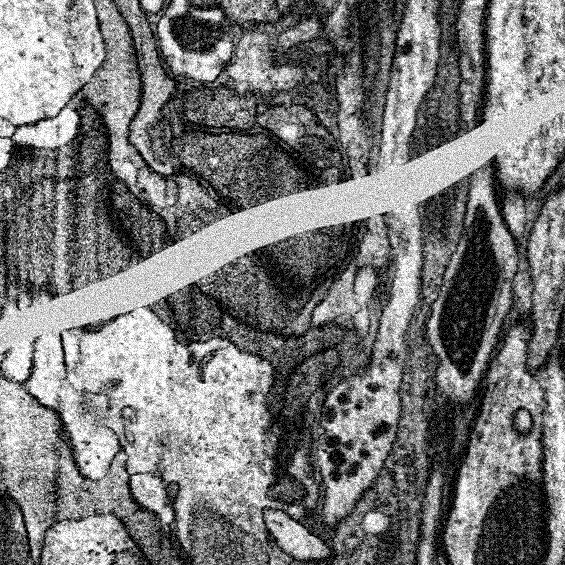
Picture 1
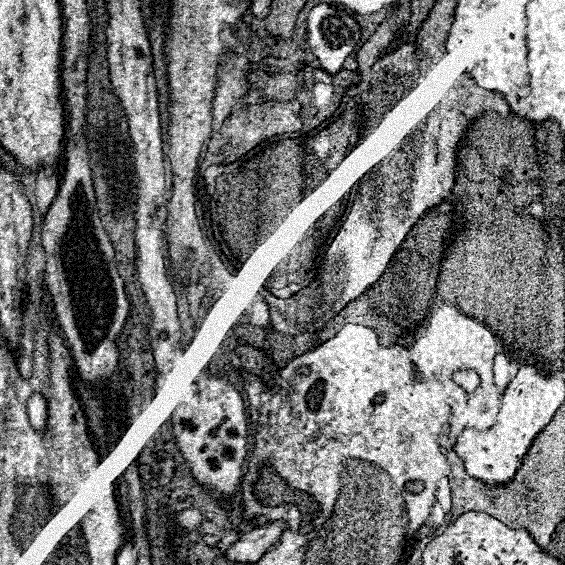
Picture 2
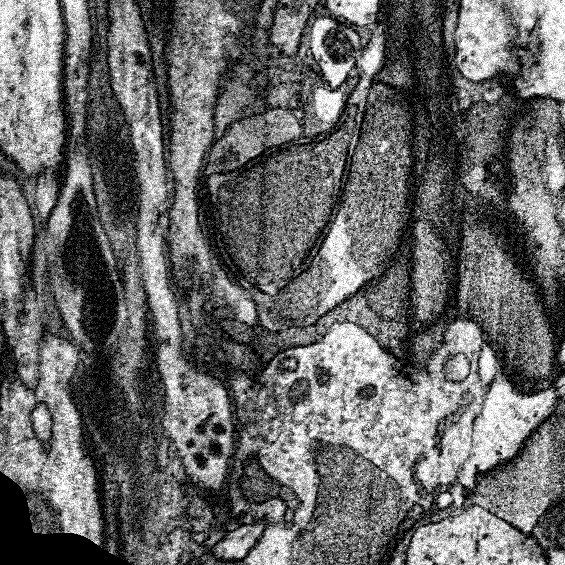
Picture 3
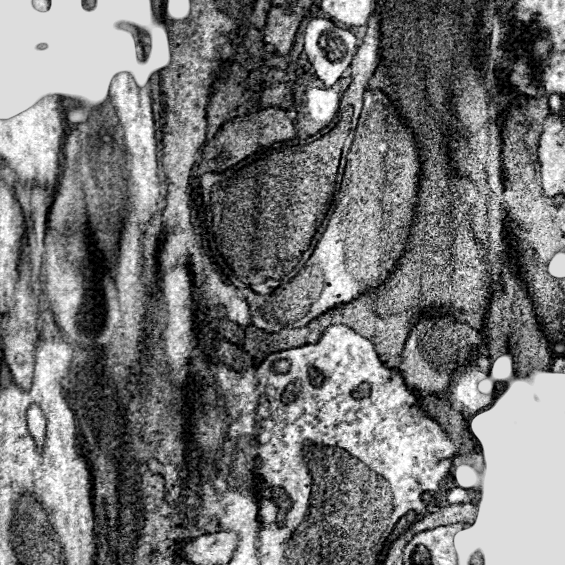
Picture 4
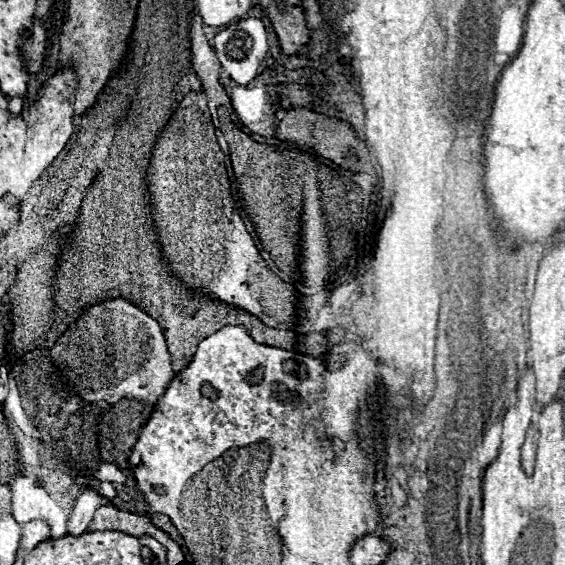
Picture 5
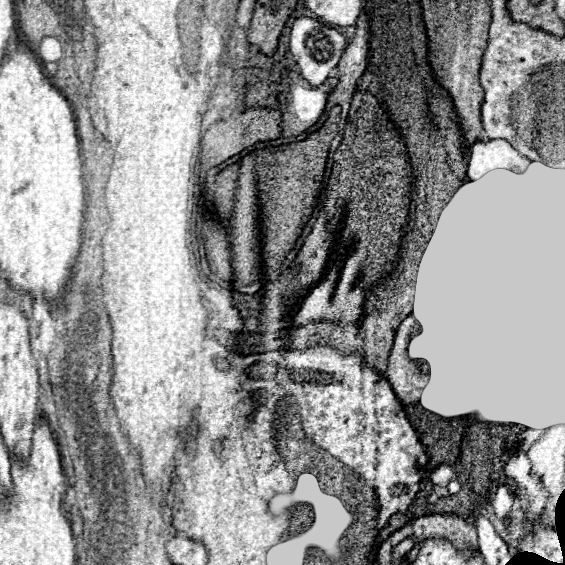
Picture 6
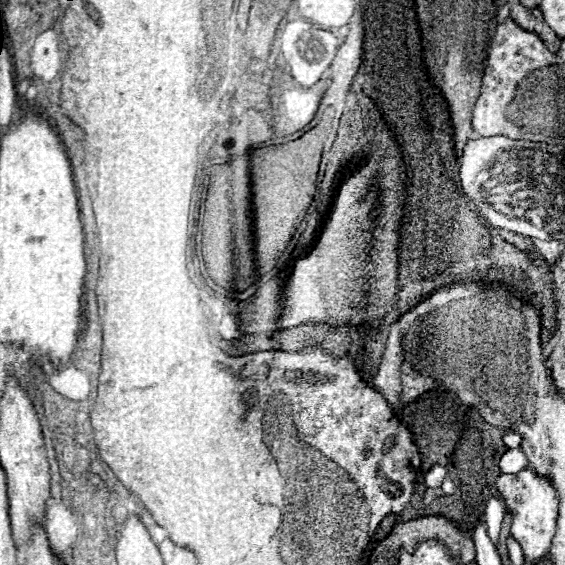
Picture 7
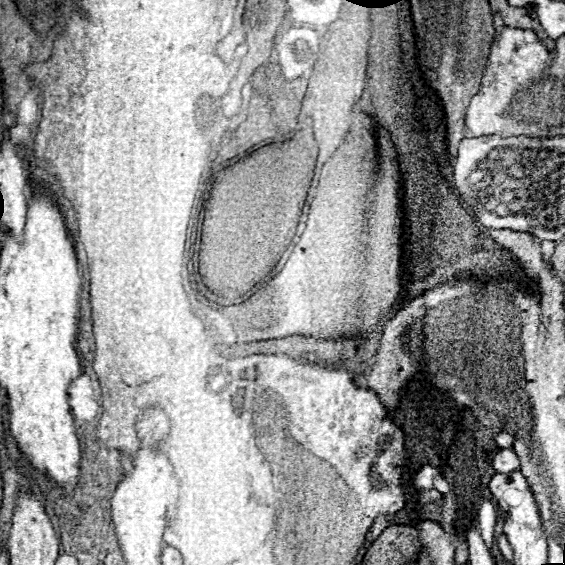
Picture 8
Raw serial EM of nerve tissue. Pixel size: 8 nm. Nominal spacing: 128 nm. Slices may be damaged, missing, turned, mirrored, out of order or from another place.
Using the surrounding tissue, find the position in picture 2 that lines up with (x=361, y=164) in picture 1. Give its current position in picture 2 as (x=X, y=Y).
(x=187, y=172)

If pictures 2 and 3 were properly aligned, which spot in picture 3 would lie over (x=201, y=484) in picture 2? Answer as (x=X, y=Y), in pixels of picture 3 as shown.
(x=196, y=480)

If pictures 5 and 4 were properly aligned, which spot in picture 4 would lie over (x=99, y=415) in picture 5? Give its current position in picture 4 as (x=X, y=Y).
(x=465, y=415)

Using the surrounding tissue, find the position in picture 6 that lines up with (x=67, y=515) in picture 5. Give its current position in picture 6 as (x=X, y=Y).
(x=497, y=515)

